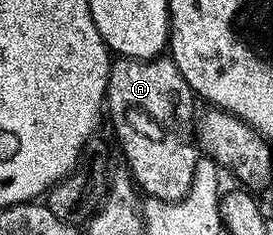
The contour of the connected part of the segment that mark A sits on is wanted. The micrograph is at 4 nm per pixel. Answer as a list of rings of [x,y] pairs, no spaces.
[[[170,57],[154,59],[124,59],[116,58],[111,64],[109,81],[107,82],[107,97],[105,100],[105,115],[115,129],[119,138],[119,147],[127,161],[126,170],[135,181],[135,186],[144,196],[161,201],[177,201],[189,193],[189,185],[193,185],[193,173],[201,152],[193,138],[192,120],[196,118],[196,96],[191,86],[181,77],[181,69]]]

